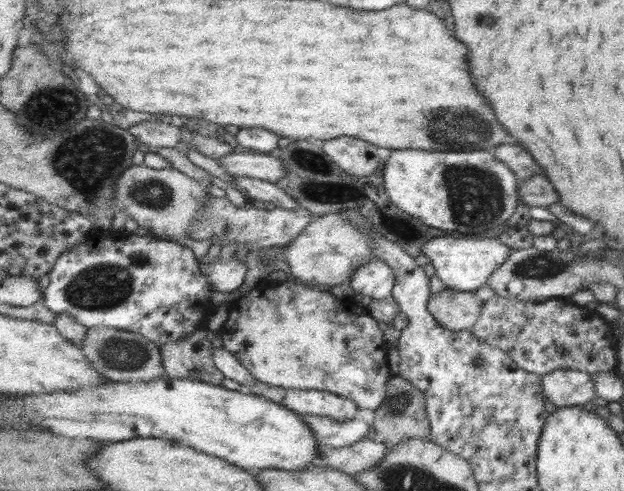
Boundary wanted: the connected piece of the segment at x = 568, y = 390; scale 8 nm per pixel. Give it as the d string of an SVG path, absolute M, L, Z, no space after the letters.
M559 369L542 377L542 394L558 408L580 406L598 396L593 375L585 371Z

